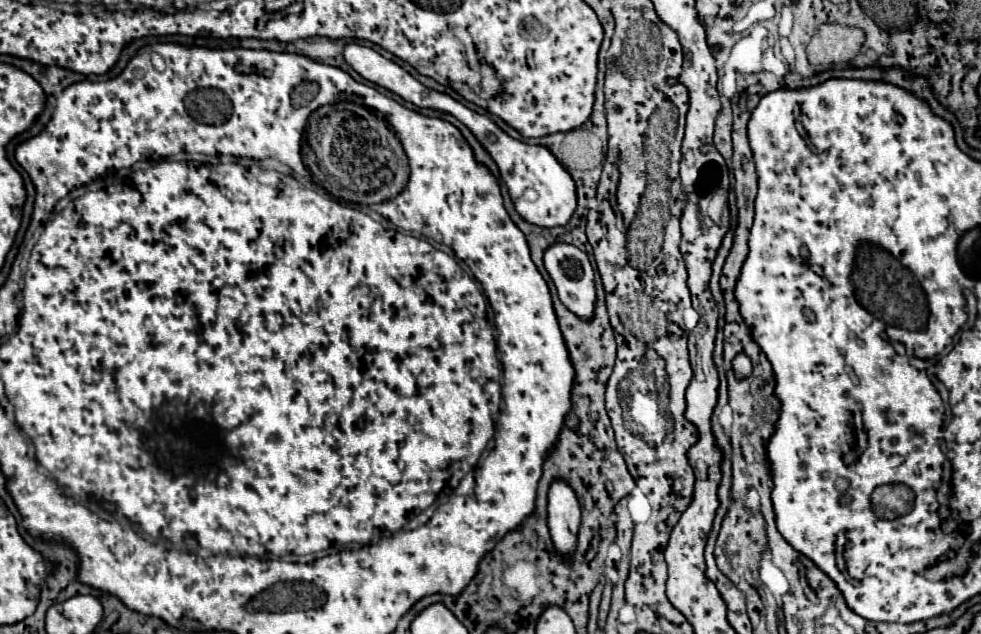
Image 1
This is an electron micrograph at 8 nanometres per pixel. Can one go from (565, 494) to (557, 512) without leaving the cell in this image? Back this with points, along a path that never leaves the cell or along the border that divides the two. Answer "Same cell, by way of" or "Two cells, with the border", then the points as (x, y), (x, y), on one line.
Same cell, by way of (563, 503)

